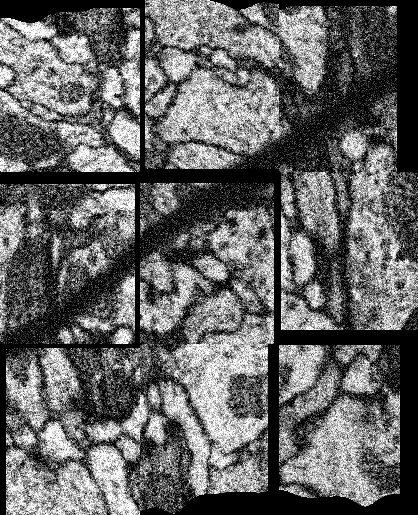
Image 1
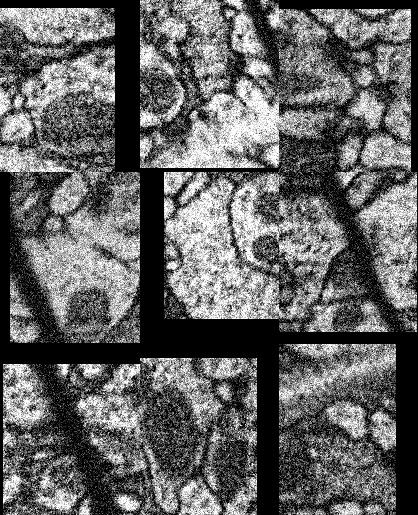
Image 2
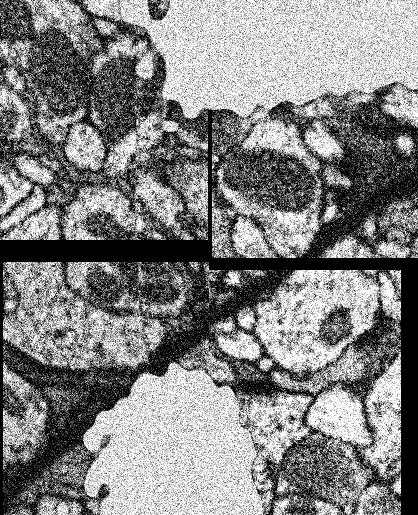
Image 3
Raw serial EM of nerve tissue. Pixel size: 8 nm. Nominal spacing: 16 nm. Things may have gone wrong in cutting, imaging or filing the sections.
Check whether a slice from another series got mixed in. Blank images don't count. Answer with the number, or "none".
none

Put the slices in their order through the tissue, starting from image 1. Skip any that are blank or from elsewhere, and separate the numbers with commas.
1, 2, 3

